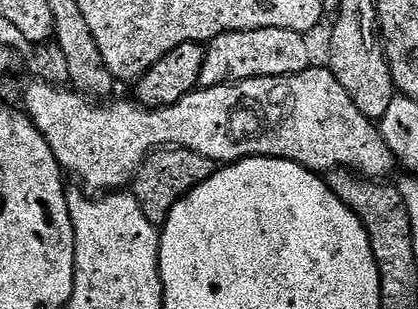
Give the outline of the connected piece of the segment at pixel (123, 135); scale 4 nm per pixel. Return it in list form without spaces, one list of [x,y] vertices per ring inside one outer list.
[[[324,65],[316,66],[298,74],[244,78],[228,86],[198,88],[183,96],[183,100],[158,110],[151,110],[133,100],[109,100],[105,102],[106,106],[92,106],[94,103],[88,97],[72,88],[58,88],[33,80],[25,90],[23,110],[47,140],[62,171],[82,178],[93,192],[117,192],[128,187],[141,163],[158,148],[194,150],[207,156],[214,164],[238,162],[240,158],[282,158],[314,172],[340,168],[360,174],[362,178],[388,179],[388,174],[395,170],[395,159],[374,119],[363,116],[363,112],[355,108],[355,100],[347,96],[347,88],[335,80],[332,70]]]

